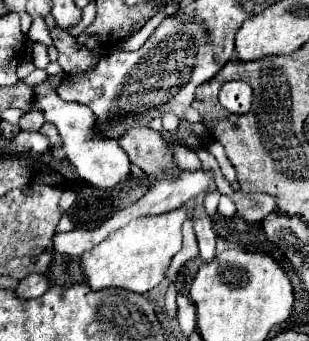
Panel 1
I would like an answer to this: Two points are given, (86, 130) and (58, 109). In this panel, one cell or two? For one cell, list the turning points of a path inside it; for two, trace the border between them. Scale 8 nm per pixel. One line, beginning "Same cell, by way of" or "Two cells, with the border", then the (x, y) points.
Same cell, by way of (75, 114)

